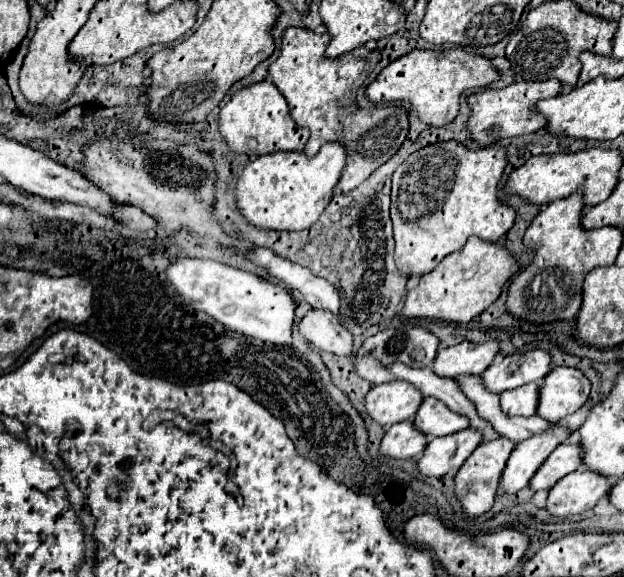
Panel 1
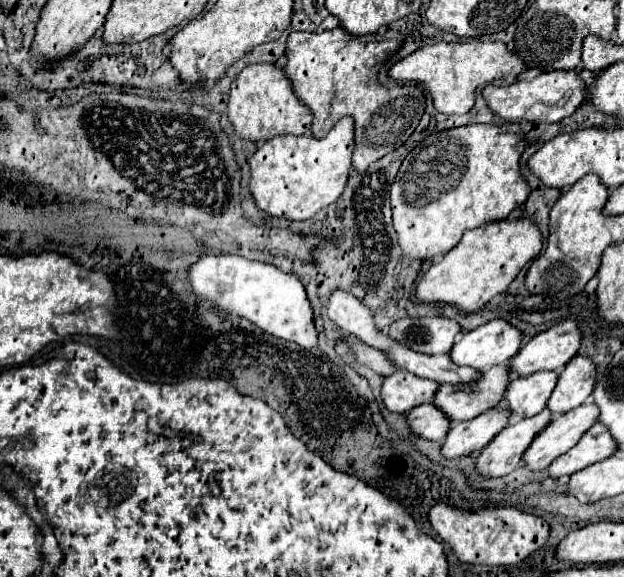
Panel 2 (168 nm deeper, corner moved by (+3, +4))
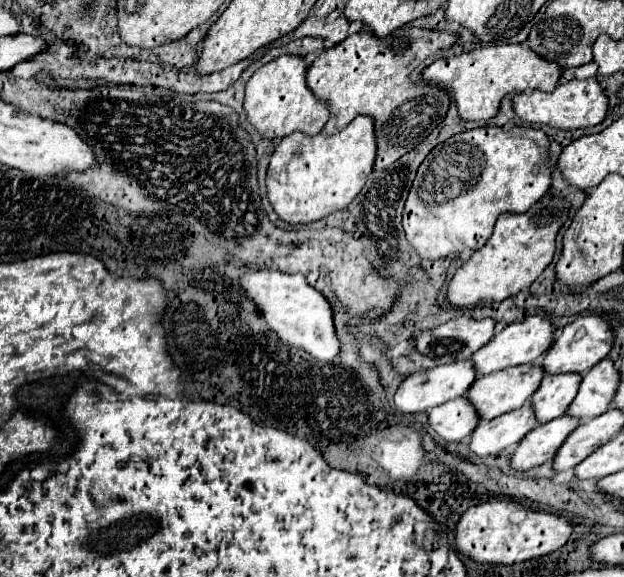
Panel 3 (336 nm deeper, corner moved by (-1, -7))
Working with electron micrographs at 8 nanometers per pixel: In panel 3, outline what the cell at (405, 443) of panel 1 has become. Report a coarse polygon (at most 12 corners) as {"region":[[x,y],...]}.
{"region":[[465,395],[429,409],[445,441],[467,441],[477,409]]}

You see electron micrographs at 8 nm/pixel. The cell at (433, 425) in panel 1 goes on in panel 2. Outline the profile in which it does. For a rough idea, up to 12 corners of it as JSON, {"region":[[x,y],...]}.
{"region":[[509,368],[485,370],[473,388],[441,384],[433,406],[471,420],[503,398]]}

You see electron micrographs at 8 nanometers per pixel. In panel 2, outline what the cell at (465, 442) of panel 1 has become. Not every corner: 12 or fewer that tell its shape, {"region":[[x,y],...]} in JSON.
{"region":[[487,410],[451,424],[445,460],[483,450],[507,426],[509,412]]}

